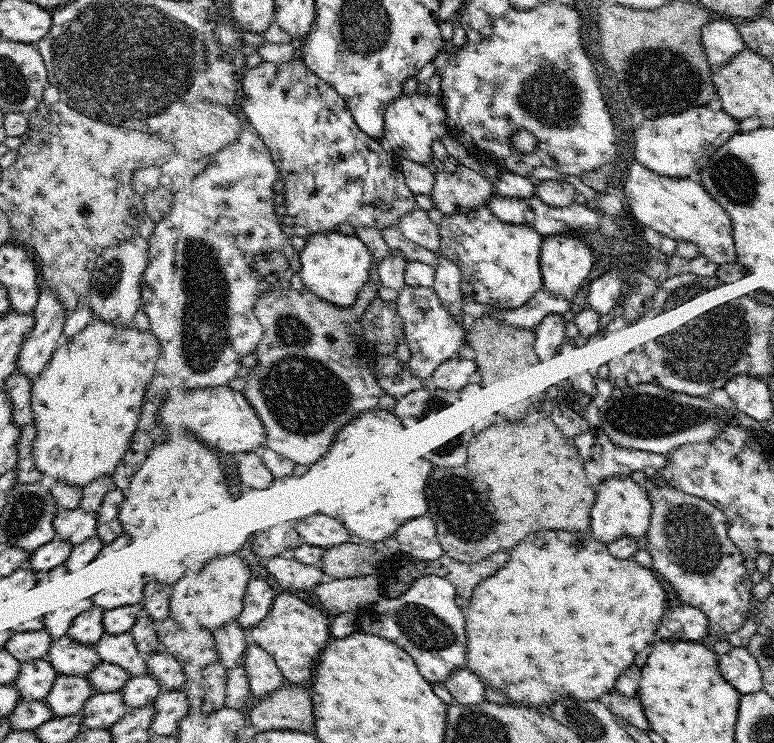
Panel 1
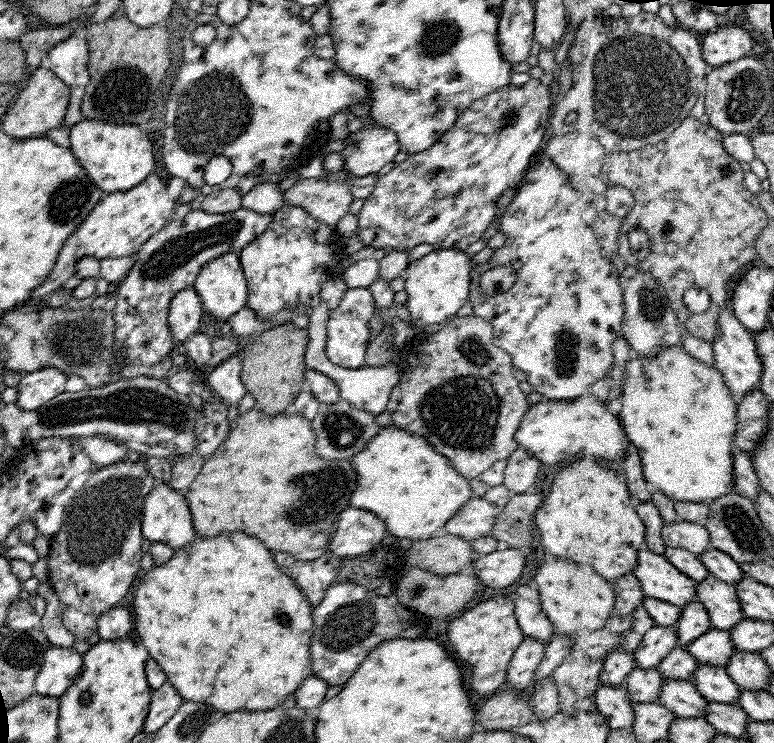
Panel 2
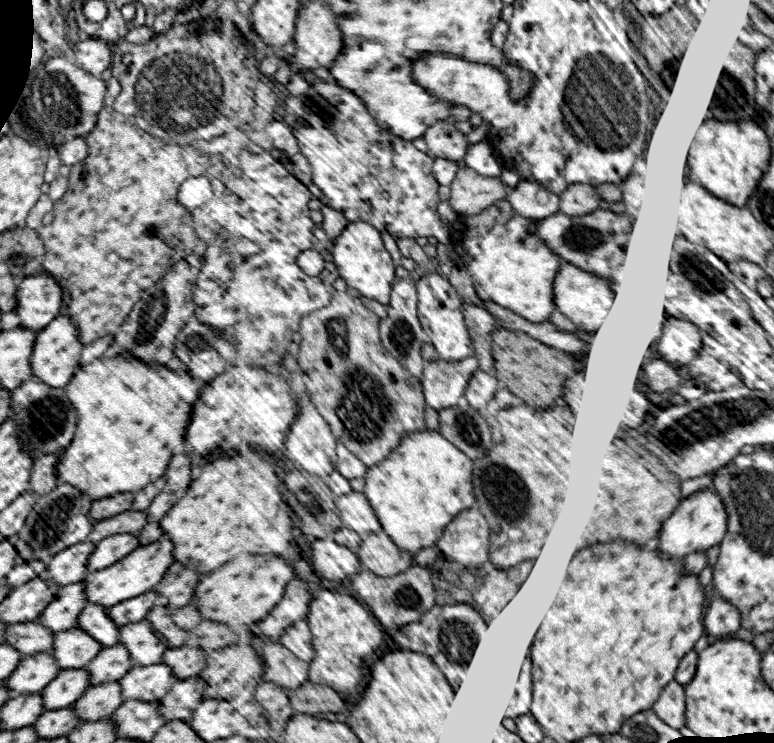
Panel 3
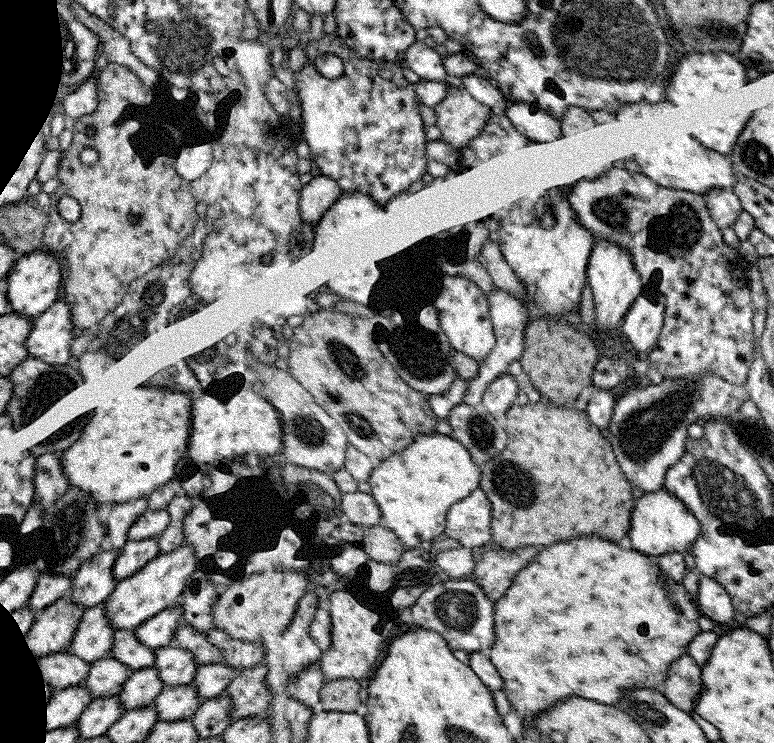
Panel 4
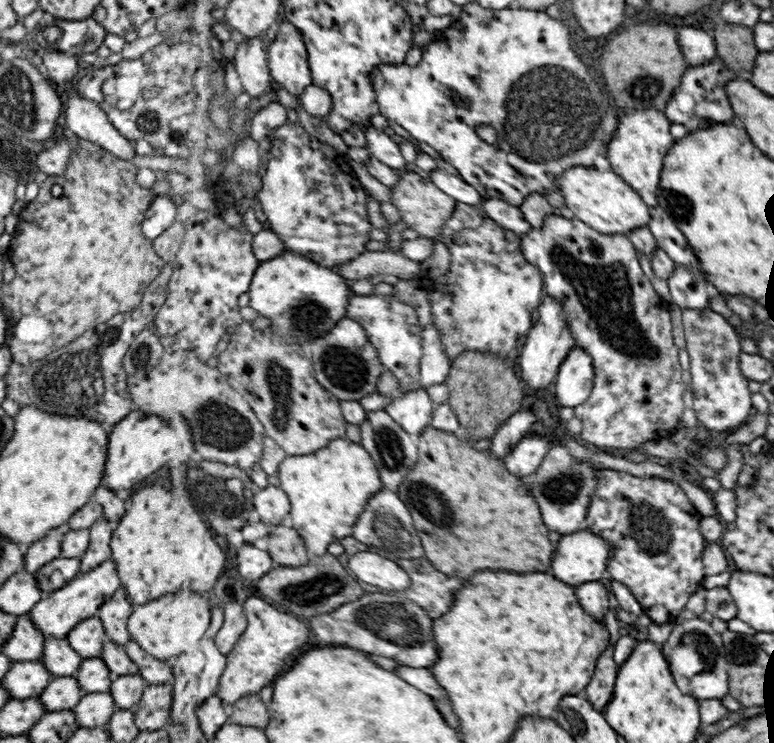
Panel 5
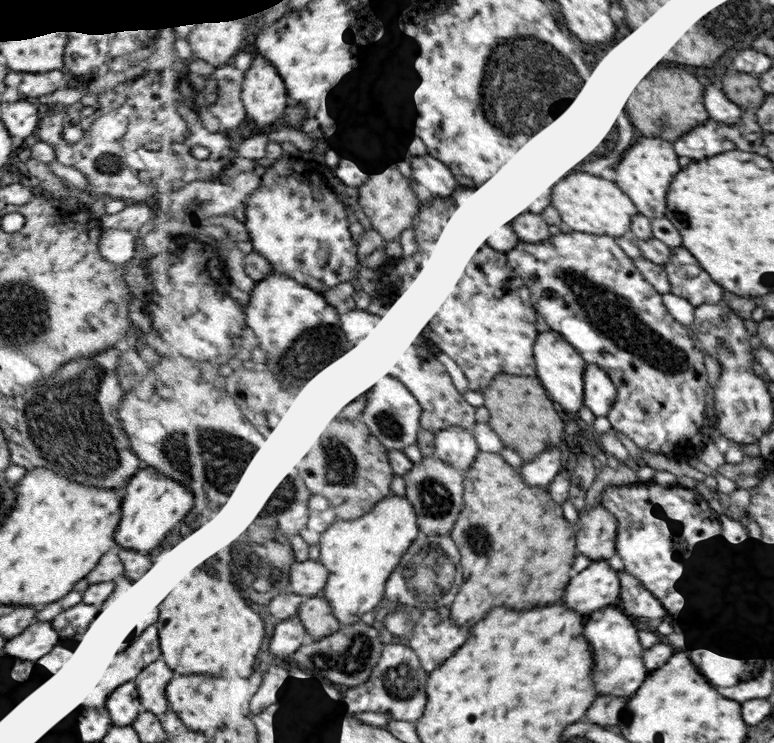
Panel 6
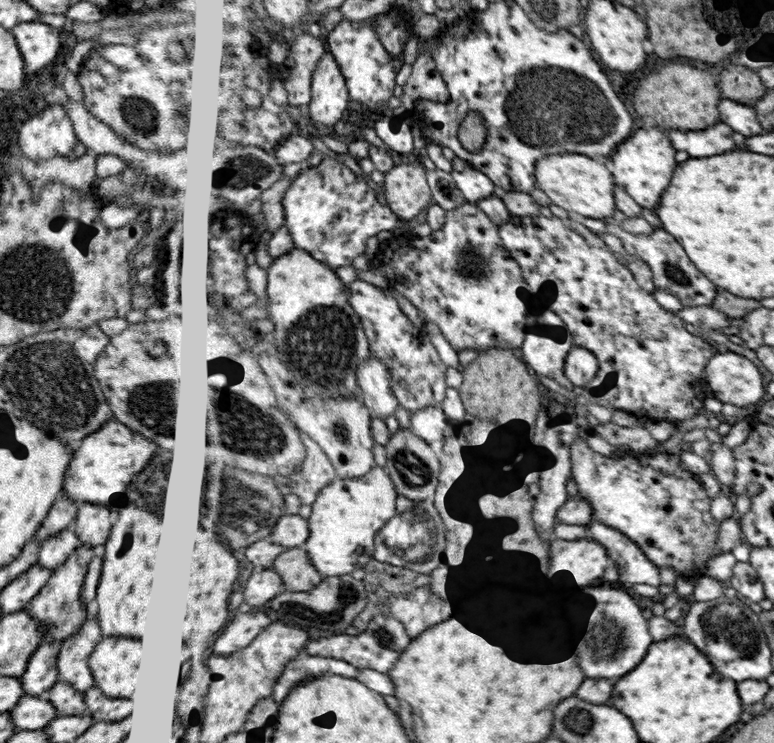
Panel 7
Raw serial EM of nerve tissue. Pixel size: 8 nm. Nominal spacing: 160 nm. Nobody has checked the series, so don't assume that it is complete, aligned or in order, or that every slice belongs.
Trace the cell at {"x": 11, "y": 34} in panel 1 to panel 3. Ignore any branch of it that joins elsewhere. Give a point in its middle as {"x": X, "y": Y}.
{"x": 92, "y": 55}

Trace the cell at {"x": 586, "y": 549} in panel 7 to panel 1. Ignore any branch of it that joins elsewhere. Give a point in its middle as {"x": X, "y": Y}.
{"x": 625, "y": 510}

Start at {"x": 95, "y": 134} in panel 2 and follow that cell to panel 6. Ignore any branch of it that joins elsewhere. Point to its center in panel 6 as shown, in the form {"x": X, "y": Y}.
{"x": 645, "y": 177}

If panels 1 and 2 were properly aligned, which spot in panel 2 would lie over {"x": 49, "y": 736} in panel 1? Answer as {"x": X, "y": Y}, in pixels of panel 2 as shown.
{"x": 720, "y": 718}

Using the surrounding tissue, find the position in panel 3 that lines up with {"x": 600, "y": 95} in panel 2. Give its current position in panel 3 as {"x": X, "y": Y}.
{"x": 215, "y": 93}

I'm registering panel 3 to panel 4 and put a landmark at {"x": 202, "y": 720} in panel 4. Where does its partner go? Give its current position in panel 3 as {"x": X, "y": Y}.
{"x": 154, "y": 709}

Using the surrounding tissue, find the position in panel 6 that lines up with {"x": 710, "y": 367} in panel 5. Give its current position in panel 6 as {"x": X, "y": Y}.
{"x": 729, "y": 365}

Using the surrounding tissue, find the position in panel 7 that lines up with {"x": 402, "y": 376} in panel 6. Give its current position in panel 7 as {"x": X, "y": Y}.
{"x": 389, "y": 333}

